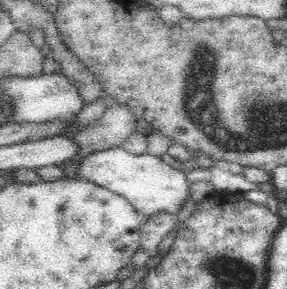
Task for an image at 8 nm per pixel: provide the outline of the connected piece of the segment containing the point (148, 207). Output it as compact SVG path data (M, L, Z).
M122 147L108 148L90 153L82 159L78 176L94 179L104 188L108 188L124 196L138 211L142 218L158 210L168 210L170 212L182 211L186 204L192 201L192 180L188 179L187 169L181 165L173 165L168 159L151 156L150 154L131 154Z

